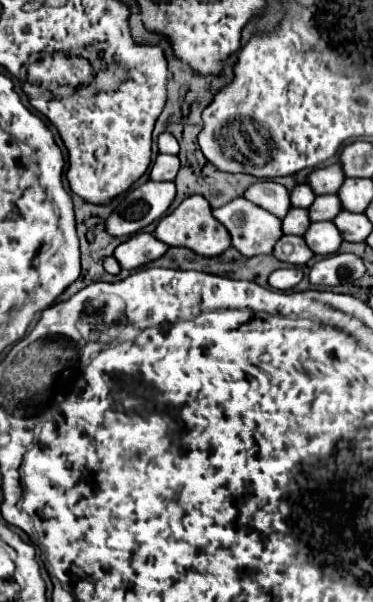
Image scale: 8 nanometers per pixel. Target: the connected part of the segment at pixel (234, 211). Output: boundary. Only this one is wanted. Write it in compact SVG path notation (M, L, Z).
M244 197L234 199L224 207L212 209L212 215L228 229L232 247L238 249L244 257L268 255L274 243L282 237L280 219L246 201Z

